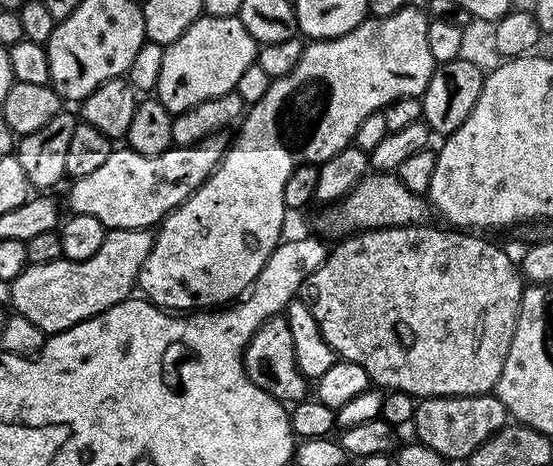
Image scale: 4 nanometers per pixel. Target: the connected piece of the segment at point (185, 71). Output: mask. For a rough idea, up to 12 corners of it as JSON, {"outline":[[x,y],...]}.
{"outline":[[202,16],[164,47],[155,97],[175,116],[236,89],[258,43]]}

